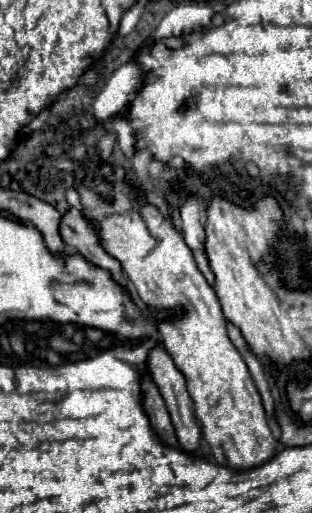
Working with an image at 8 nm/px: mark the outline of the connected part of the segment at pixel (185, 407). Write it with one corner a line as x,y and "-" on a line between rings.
162,344
150,352
148,362
150,362
152,380
166,402
180,448
186,452
202,454
202,446
200,446
202,434
192,410
192,400
188,396
186,380
182,372
178,372
178,368
174,366
170,354
164,350

